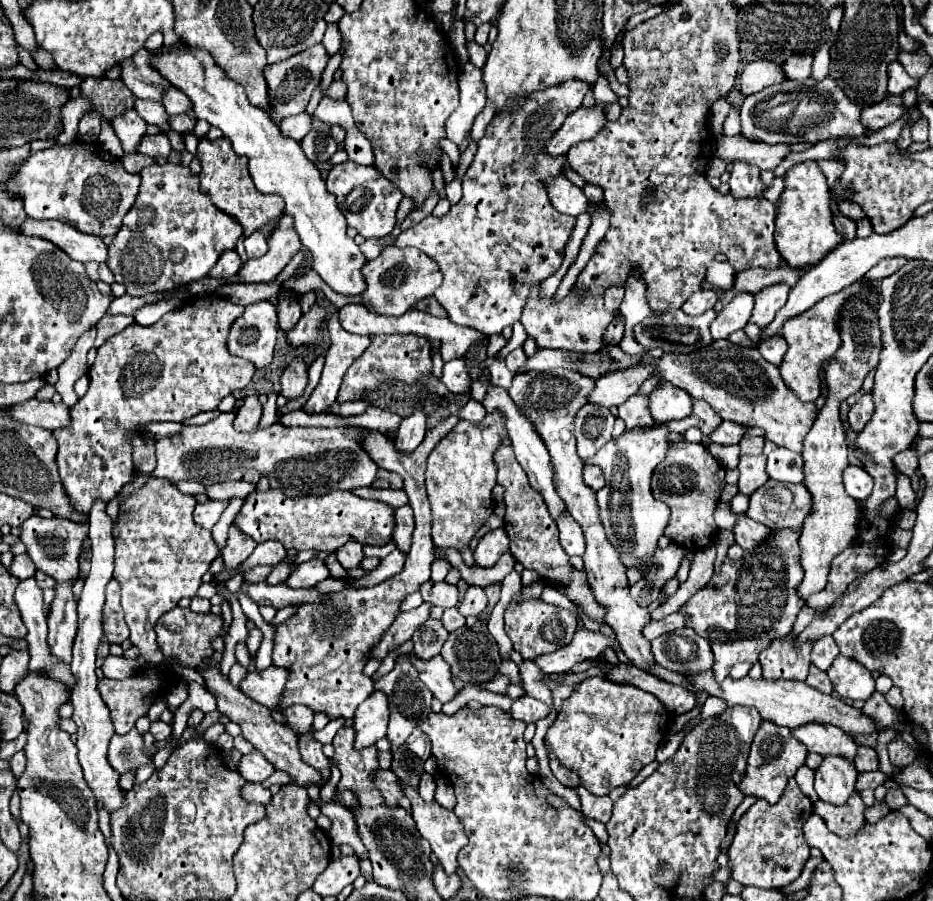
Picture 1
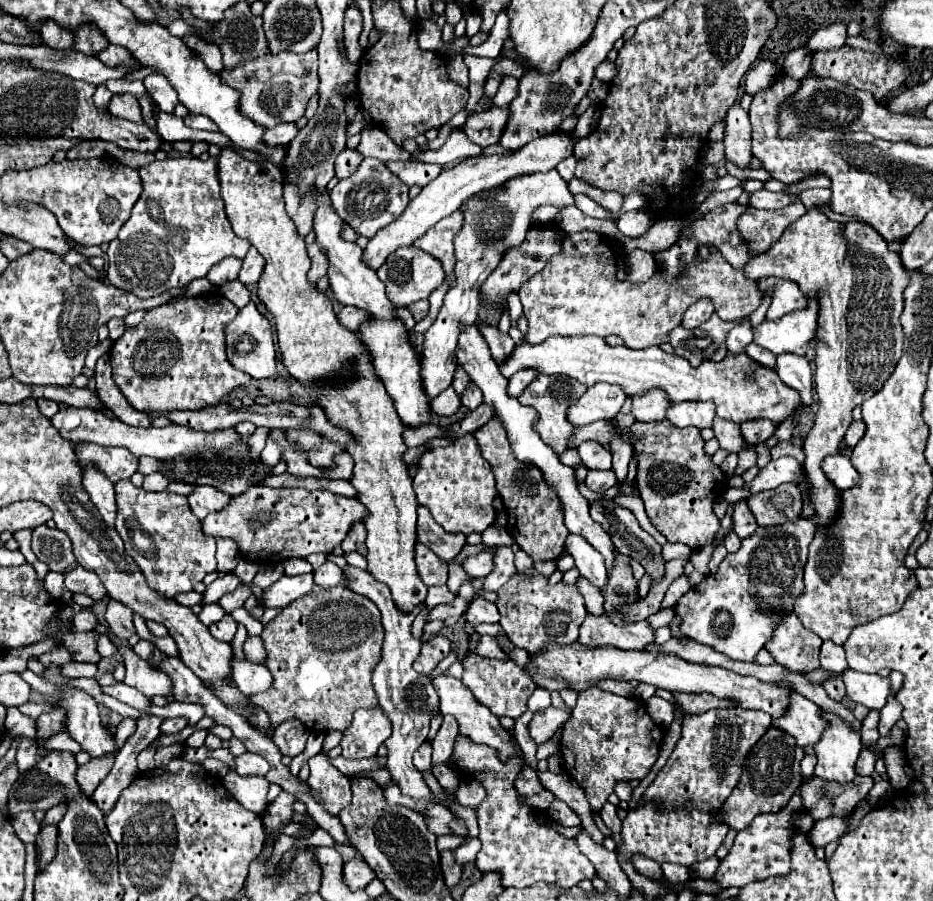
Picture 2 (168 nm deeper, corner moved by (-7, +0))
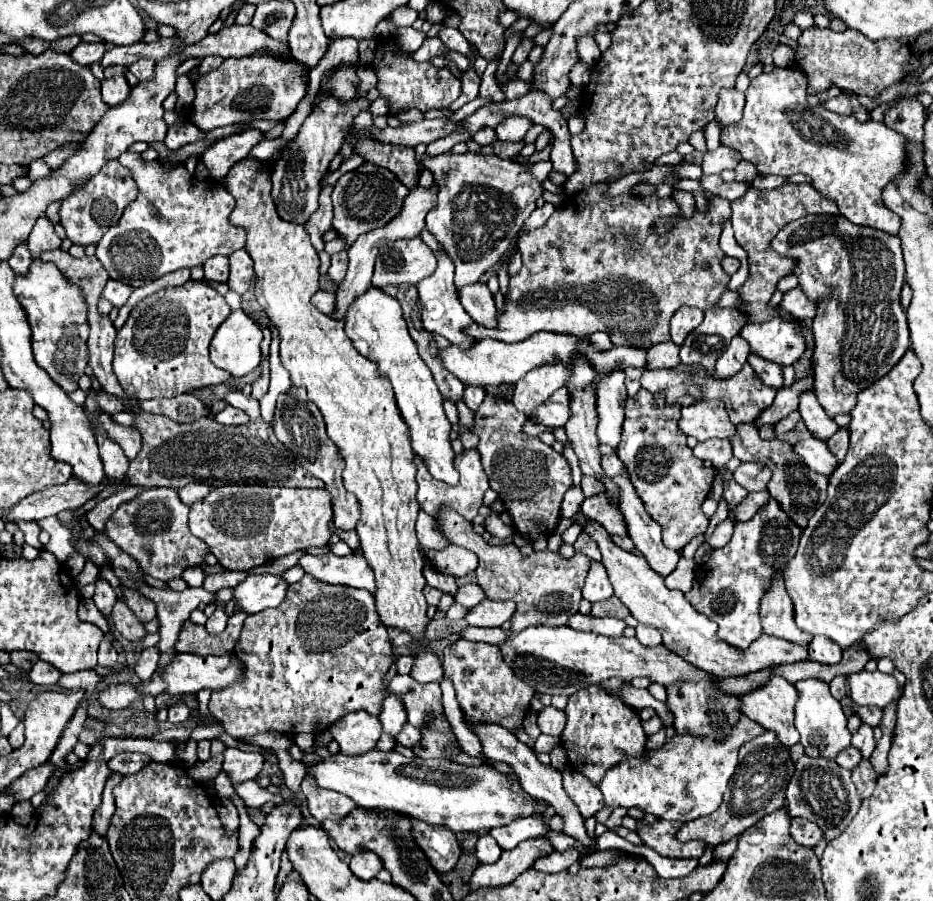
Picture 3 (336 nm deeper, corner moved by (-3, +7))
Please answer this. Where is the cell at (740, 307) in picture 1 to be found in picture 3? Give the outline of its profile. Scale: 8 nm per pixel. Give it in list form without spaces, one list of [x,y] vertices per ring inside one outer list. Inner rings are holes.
[[[735,336],[735,340],[731,340],[729,348],[717,360],[717,366],[713,370],[713,376],[717,380],[725,380],[725,378],[735,376],[743,368],[743,364],[747,362],[747,356],[749,356],[747,342],[741,336]]]

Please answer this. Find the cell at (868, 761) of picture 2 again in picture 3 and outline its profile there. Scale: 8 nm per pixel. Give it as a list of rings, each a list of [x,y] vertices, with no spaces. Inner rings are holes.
[[[851,746],[851,748],[845,748],[843,752],[837,754],[835,762],[837,762],[841,768],[853,770],[853,768],[857,768],[859,762],[861,762],[861,752],[859,752],[857,748],[853,748],[853,746]]]

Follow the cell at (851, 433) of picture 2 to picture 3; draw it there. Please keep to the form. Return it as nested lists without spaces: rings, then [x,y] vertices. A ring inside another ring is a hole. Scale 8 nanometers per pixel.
[[[841,428],[841,430],[827,442],[827,446],[829,446],[829,450],[835,454],[837,464],[843,464],[845,454],[847,454],[847,448],[849,448],[849,436],[847,436],[847,430]]]

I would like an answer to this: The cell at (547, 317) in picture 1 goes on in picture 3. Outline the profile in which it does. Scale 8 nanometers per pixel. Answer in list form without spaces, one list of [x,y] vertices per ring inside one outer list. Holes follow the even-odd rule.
[[[607,182],[589,184],[581,192],[567,194],[561,208],[557,208],[541,228],[521,232],[517,246],[521,250],[523,266],[519,274],[509,280],[503,312],[497,312],[497,326],[487,328],[473,322],[463,332],[475,340],[493,338],[503,342],[519,342],[541,330],[573,334],[579,338],[587,338],[593,332],[605,332],[613,346],[633,348],[651,348],[667,342],[669,320],[681,306],[695,306],[701,310],[715,308],[721,292],[727,290],[729,276],[721,268],[723,250],[719,248],[719,234],[729,216],[729,200],[721,196],[707,198],[705,212],[695,208],[693,216],[685,218],[671,196],[641,196],[633,190],[611,196]],[[659,218],[677,218],[677,222],[667,234],[659,234],[655,232],[655,222]]]

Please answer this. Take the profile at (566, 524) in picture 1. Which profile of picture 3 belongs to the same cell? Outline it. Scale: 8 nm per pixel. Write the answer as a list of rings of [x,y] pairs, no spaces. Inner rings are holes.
[[[593,562],[589,576],[587,576],[587,582],[583,586],[583,598],[589,600],[591,604],[595,604],[595,602],[601,602],[601,600],[609,600],[611,596],[613,596],[613,588],[611,588],[611,582],[607,578],[603,564]]]

